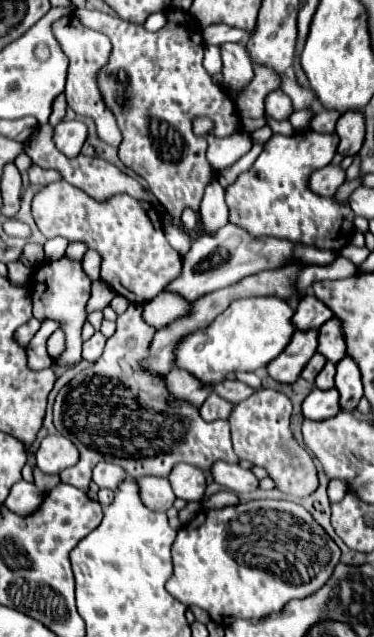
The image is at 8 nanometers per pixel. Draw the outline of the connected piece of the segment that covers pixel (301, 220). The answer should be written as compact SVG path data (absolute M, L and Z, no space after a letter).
M313 130L299 136L271 136L255 164L247 172L239 174L227 188L229 222L249 230L253 236L287 238L293 242L313 244L321 250L339 252L341 246L349 244L353 238L355 214L347 204L339 206L335 198L315 196L307 188L309 174L331 162L337 144L337 134L317 134Z

